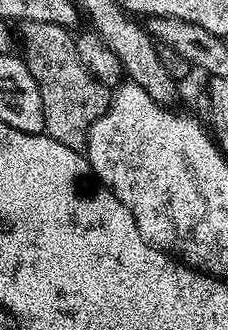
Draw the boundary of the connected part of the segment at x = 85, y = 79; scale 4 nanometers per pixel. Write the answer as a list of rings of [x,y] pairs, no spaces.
[[[25,22],[18,29],[18,41],[19,38],[23,41],[21,57],[37,84],[37,92],[41,92],[44,131],[57,140],[57,144],[82,151],[87,145],[87,133],[91,131],[92,124],[110,106],[112,91],[102,86],[85,68],[85,64],[81,64],[72,31],[68,27]]]

